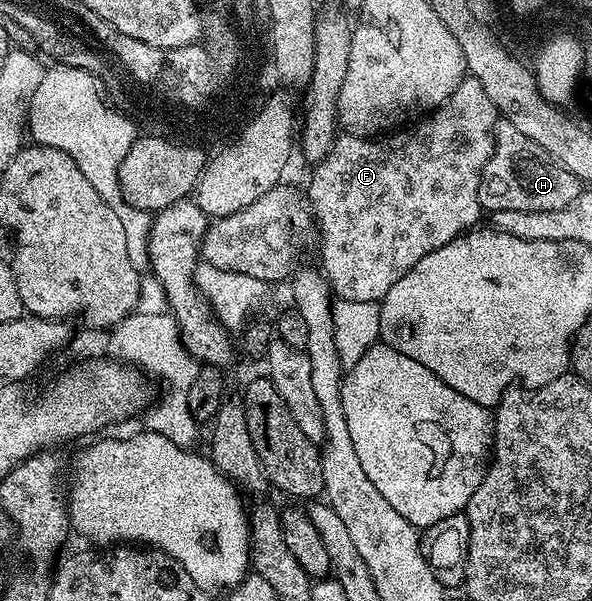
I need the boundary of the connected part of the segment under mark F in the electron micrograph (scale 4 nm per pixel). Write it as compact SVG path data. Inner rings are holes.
M467 75L449 95L449 99L445 99L443 105L440 105L438 109L430 110L422 119L411 123L416 123L416 125L408 124L406 127L400 128L390 135L380 136L378 139L350 135L336 136L325 159L318 161L312 168L315 170L312 171L311 182L307 185L307 197L311 200L311 213L315 216L316 227L319 228L319 257L323 260L321 269L336 298L382 301L385 295L389 295L389 287L393 287L393 283L397 283L397 279L401 279L401 275L405 275L405 271L409 271L417 263L421 263L421 259L425 259L425 255L429 255L429 251L437 251L437 247L445 247L445 243L449 243L455 237L462 237L464 233L480 224L479 184L481 175L485 171L485 163L489 163L489 155L493 155L495 123L498 120L500 120L500 115L493 107L493 99L489 99L489 95L485 95L485 87L481 83L477 83L475 77Z

